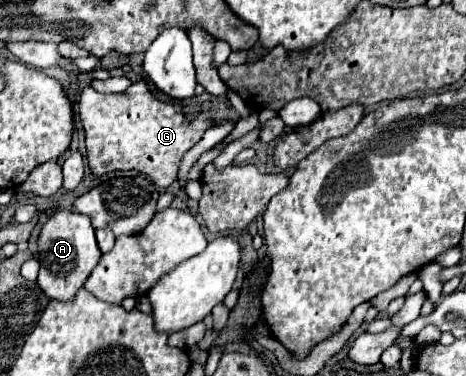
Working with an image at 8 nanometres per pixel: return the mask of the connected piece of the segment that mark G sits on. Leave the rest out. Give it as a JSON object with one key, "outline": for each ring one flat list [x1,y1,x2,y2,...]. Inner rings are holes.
{"outline":[[145,80,133,82,129,90,121,94,99,94,91,86,81,90,81,100,79,100,79,114,81,122,85,128,85,146,87,146,87,160,89,160,89,170,93,176,105,176,109,172,117,170,137,170,153,180,159,188,169,188,179,174,179,166,183,160,183,154,189,152,205,134,207,128,211,128,213,116,207,112,195,114,193,120,185,116,185,110,177,104,167,104,161,102,147,86]]}

